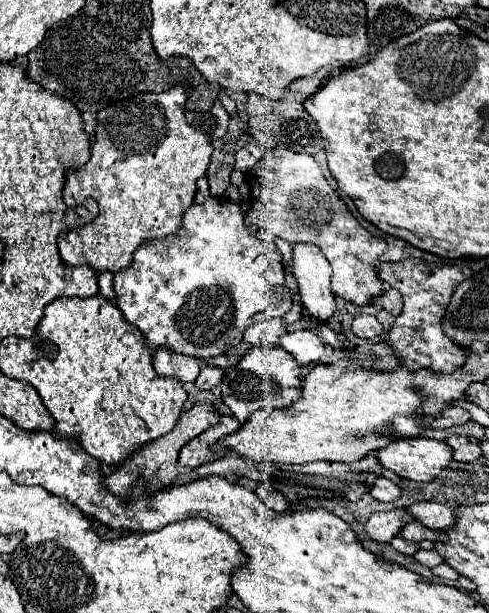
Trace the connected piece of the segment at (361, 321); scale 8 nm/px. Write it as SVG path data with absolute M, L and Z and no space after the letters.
M358 315L352 321L352 331L358 337L366 337L366 339L374 339L376 337L376 317L374 315Z

